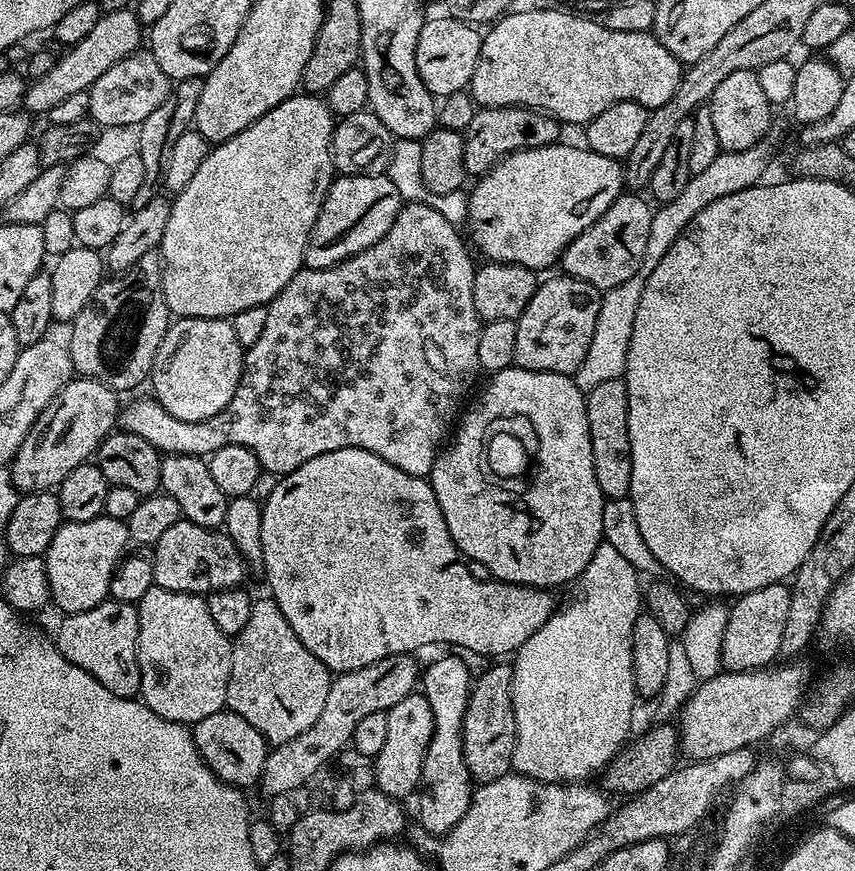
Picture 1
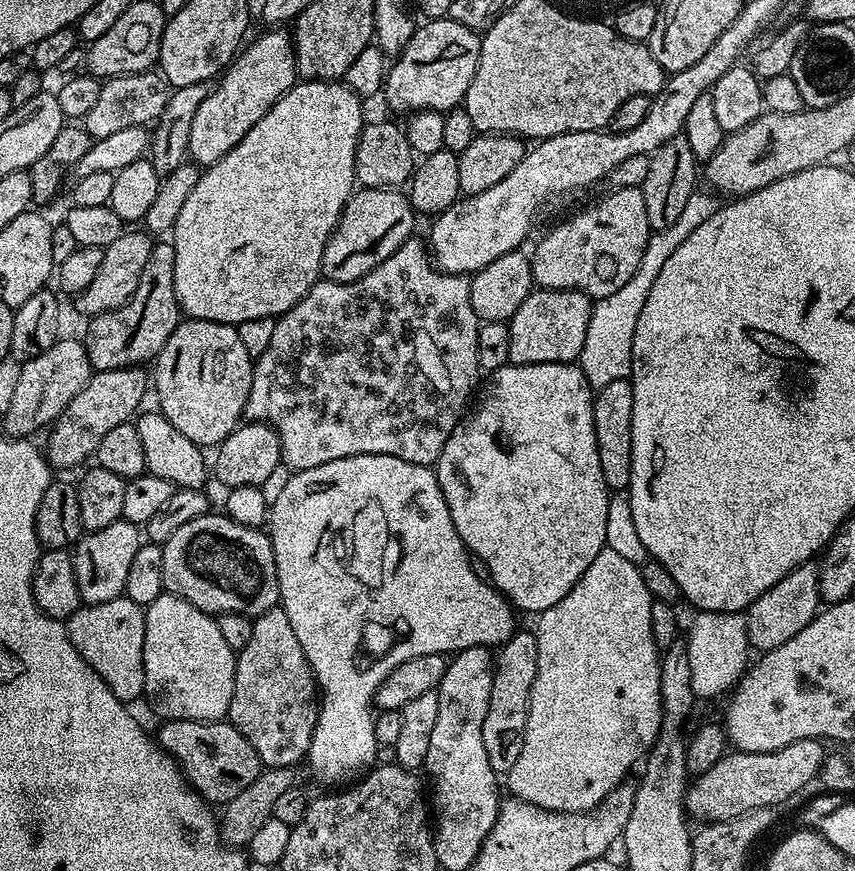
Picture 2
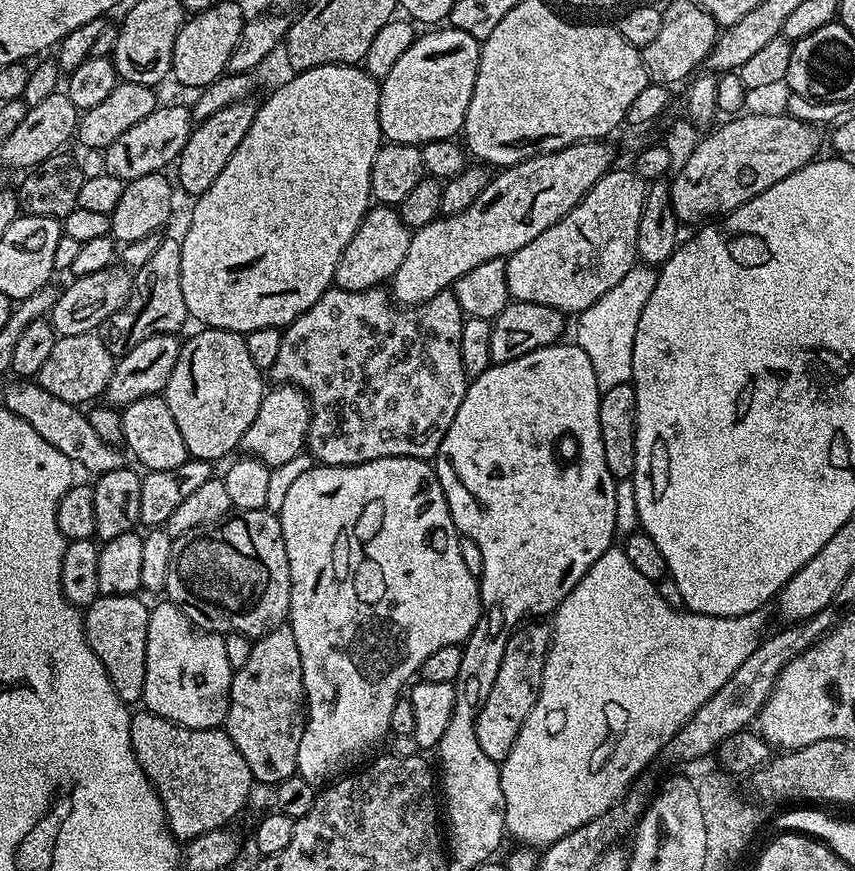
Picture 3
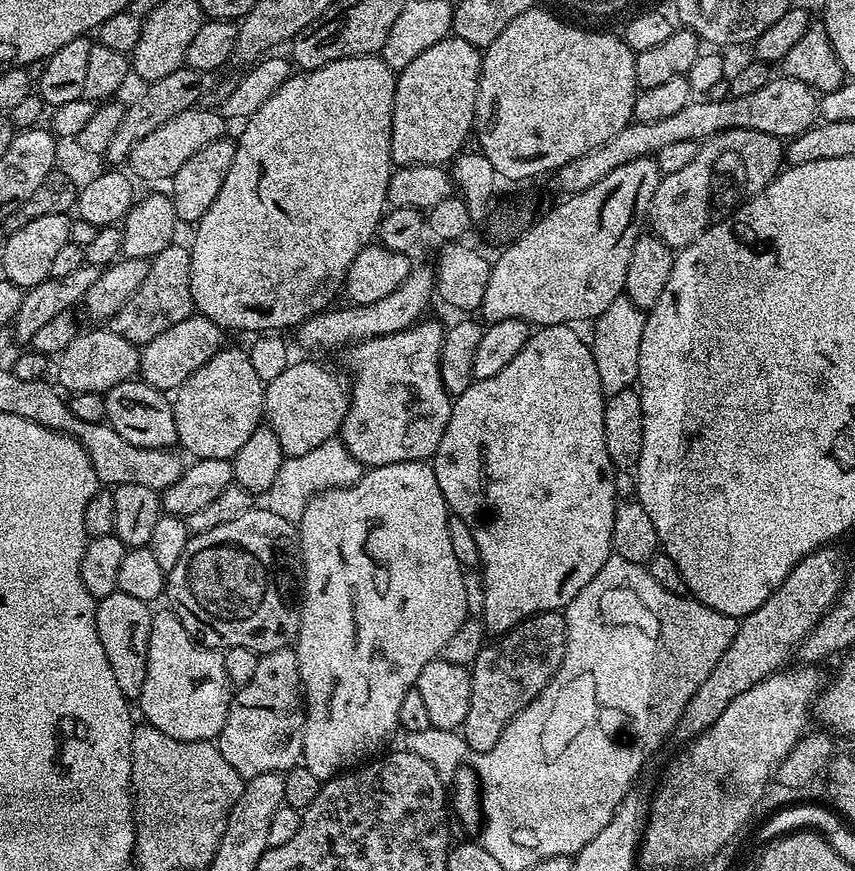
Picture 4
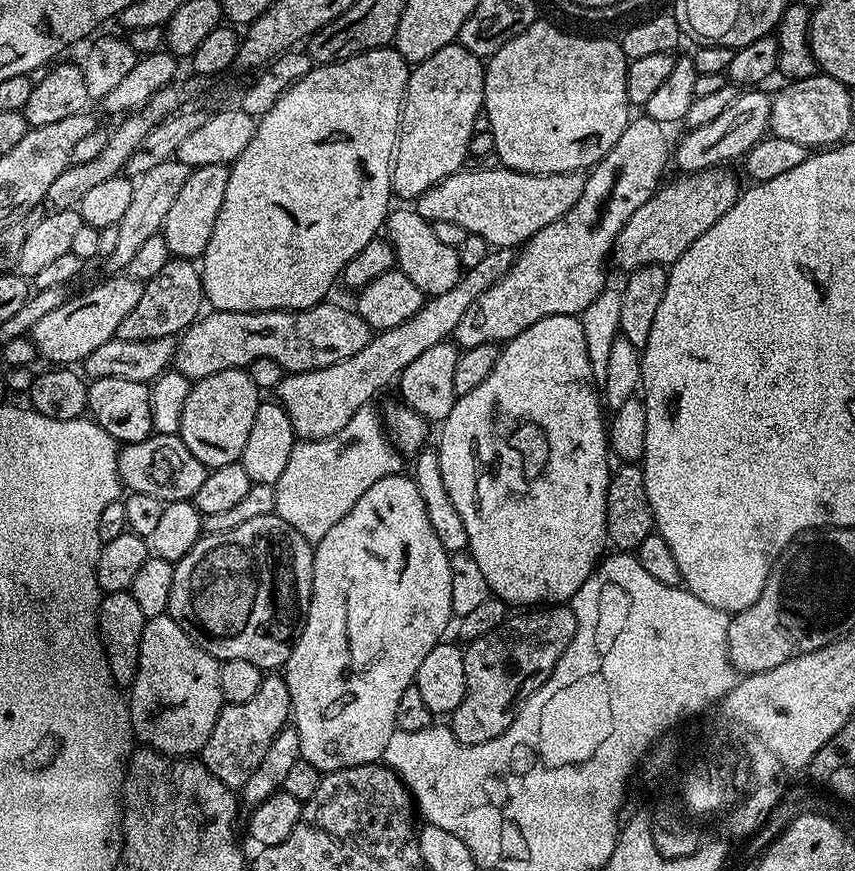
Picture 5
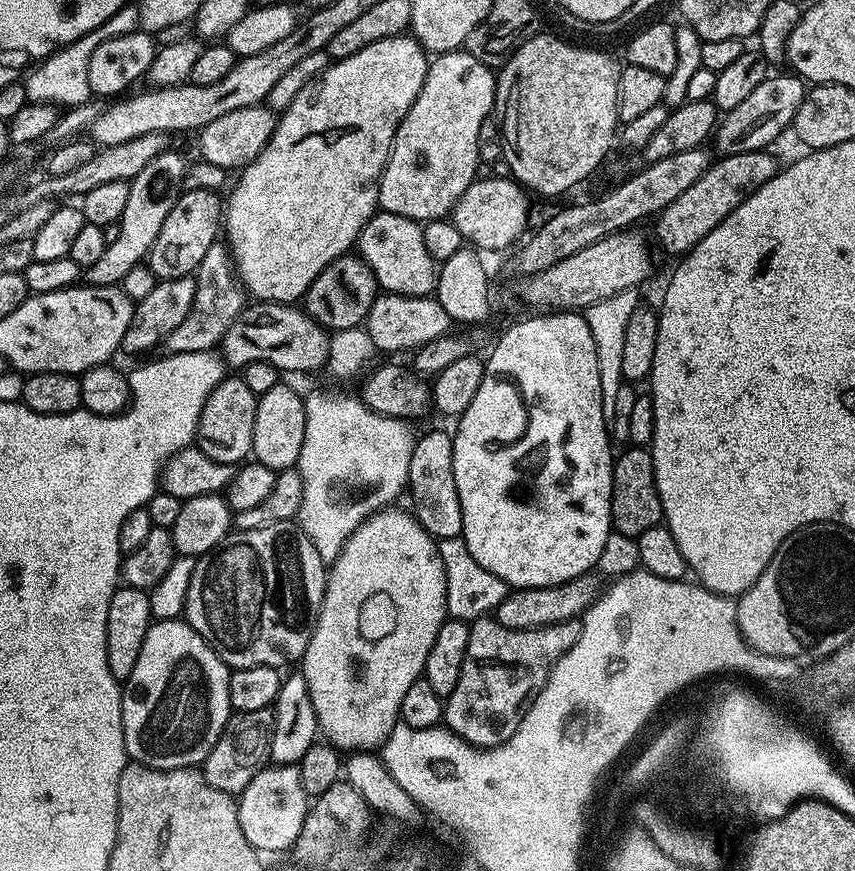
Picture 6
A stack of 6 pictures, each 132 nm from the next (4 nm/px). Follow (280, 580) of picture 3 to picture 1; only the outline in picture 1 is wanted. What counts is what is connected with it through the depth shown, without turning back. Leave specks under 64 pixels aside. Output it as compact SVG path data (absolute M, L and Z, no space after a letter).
M182 518L174 522L174 526L170 526L162 538L158 538L153 552L156 553L151 553L150 559L157 588L207 594L239 588L245 583L246 565L242 554L223 530L203 528Z

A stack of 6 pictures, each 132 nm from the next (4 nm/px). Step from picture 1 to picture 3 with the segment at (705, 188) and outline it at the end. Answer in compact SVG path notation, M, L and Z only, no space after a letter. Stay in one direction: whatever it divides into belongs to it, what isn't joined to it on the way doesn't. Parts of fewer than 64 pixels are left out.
M643 262L637 263L619 280L611 290L606 290L594 306L582 310L575 317L576 336L574 342L586 350L590 366L594 366L594 378L598 378L600 389L622 386L632 378L632 359L634 358L634 330L638 330L638 318L650 294L654 291L657 269Z

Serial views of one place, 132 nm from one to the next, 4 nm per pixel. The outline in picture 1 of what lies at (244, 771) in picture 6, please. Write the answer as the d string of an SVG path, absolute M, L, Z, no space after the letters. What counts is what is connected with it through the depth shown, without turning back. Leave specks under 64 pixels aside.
M271 598L253 599L246 626L242 626L242 630L232 640L230 682L226 686L227 711L246 718L246 722L250 722L250 726L254 726L269 745L285 744L318 722L318 714L322 714L322 706L326 703L326 694L330 694L333 679L328 667L314 658L306 646L302 646L298 634L294 634L290 622L286 622L286 614L282 614L276 601Z

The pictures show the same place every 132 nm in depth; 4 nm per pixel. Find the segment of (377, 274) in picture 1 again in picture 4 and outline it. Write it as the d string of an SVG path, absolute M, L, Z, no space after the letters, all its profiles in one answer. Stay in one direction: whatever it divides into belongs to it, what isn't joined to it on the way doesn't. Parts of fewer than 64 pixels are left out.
M421 319L406 330L398 330L398 334L361 340L347 349L350 399L338 438L365 469L394 462L431 461L438 450L438 442L442 442L442 434L446 434L454 403L440 380L440 351L446 328L443 323L428 319Z

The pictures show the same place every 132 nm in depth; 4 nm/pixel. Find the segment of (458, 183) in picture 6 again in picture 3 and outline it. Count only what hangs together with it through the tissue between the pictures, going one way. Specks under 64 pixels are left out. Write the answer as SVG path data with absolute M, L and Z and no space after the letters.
M440 26L435 30L428 30L425 34L417 35L416 41L410 46L410 50L406 50L406 54L402 54L402 58L398 58L398 62L394 62L390 74L386 74L380 80L380 101L378 102L378 122L380 123L381 137L390 144L414 144L421 146L434 142L435 140L451 140L461 135L464 127L464 119L466 118L466 110L470 106L470 98L474 94L474 82L478 74L478 66L480 65L480 45L481 41L470 38L470 34L466 34L462 30L451 26Z

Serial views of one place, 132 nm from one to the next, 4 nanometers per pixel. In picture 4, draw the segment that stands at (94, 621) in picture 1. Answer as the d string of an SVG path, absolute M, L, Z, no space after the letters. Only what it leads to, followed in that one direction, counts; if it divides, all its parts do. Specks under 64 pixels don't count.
M119 590L99 600L96 606L96 625L98 639L102 641L102 650L106 650L106 659L110 662L110 670L114 670L114 678L118 681L118 690L129 702L139 701L142 686L146 682L146 662L148 661L148 643L150 642L150 626L153 609L149 601L133 598L130 594L122 594Z

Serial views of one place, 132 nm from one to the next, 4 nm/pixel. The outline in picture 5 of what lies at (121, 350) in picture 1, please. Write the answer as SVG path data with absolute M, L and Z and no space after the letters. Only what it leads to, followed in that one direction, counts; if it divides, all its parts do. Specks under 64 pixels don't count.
M169 258L166 266L150 278L142 290L142 298L138 298L138 306L126 314L126 318L118 325L117 340L138 340L179 337L184 329L189 328L201 315L205 307L204 284L200 281L200 269L191 260Z

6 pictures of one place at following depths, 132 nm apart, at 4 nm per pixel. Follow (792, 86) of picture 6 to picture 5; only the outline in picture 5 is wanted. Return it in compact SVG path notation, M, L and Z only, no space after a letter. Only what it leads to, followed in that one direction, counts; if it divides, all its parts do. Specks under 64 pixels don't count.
M744 90L737 95L735 102L714 122L706 122L706 126L688 128L685 136L674 144L674 164L680 167L681 173L701 172L707 168L727 165L728 160L739 161L758 141L763 140L769 131L768 119L772 96L764 90Z

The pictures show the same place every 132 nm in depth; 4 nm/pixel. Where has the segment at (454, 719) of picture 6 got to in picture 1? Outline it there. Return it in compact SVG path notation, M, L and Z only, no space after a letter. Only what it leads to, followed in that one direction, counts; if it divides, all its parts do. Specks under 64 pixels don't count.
M508 662L493 664L496 664L493 668L475 677L462 726L466 766L477 785L489 784L513 771L516 723L512 701L512 666Z

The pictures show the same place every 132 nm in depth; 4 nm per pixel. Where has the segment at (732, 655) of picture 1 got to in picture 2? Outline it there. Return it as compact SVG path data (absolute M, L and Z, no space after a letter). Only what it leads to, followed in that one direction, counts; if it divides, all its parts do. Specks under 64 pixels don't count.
M815 563L803 564L795 568L782 582L770 586L766 594L762 594L746 610L746 630L748 643L757 653L763 654L782 646L782 642L790 642L802 626L806 626L821 611L822 599L819 588L819 567Z

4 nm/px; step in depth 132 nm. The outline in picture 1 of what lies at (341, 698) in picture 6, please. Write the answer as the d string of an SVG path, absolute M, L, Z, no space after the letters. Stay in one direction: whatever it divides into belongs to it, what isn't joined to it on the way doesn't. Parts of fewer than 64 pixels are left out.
M343 448L342 450L330 450L330 454L318 454L318 458L310 458L310 462L302 462L302 466L298 466L298 470L289 472L286 476L277 479L274 486L274 494L270 494L270 498L263 501L262 504L262 558L264 559L264 568L262 576L268 579L268 588L271 599L276 601L276 605L282 610L282 614L286 614L286 622L290 622L294 634L298 634L298 639L302 641L302 646L306 646L306 650L310 650L310 654L314 654L314 658L318 658L324 665L328 667L329 672L339 674L349 672L350 670L362 670L362 666L370 666L374 662L378 662L387 656L394 654L419 653L419 648L428 648L431 644L453 644L456 648L469 648L472 652L477 652L480 656L496 656L492 658L508 658L511 657L522 646L522 642L526 642L526 638L530 638L530 634L534 634L534 630L541 628L548 621L553 612L557 611L558 603L551 591L546 588L527 588L521 584L505 584L495 578L490 580L479 580L474 578L474 574L470 574L465 557L461 556L460 551L456 549L454 538L450 538L450 530L446 530L446 518L442 518L442 506L438 506L438 498L434 498L434 490L431 483L425 477L415 476L414 474L406 474L402 470L398 470L398 466L394 466L390 462L386 462L382 458L378 458L378 454L370 454L361 448Z

